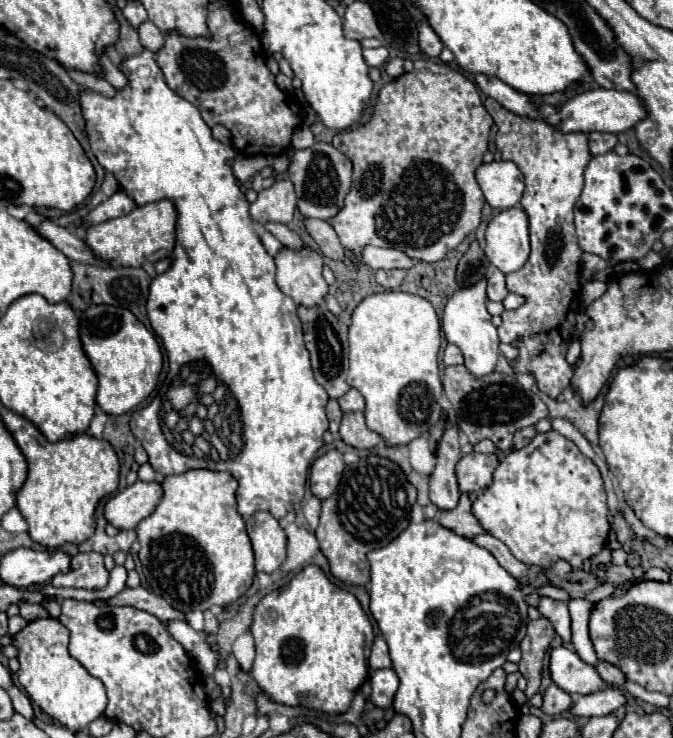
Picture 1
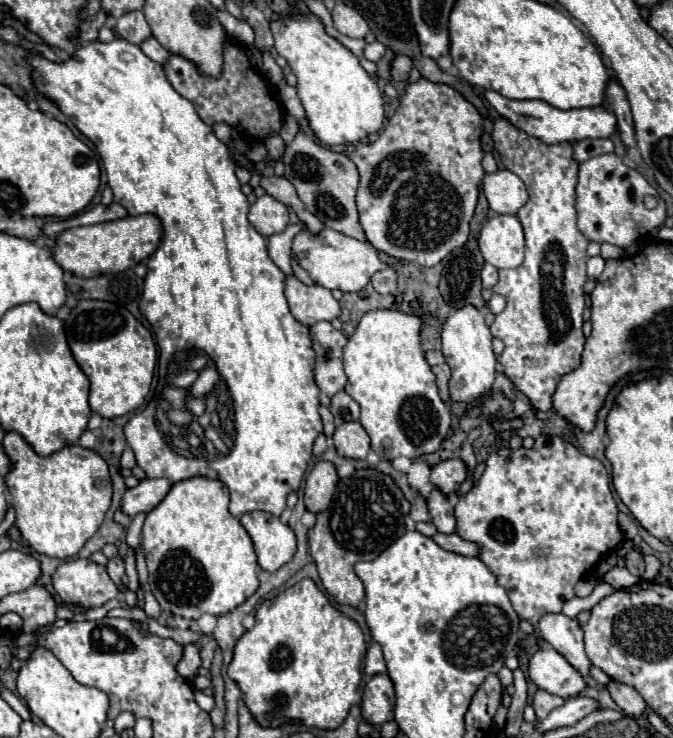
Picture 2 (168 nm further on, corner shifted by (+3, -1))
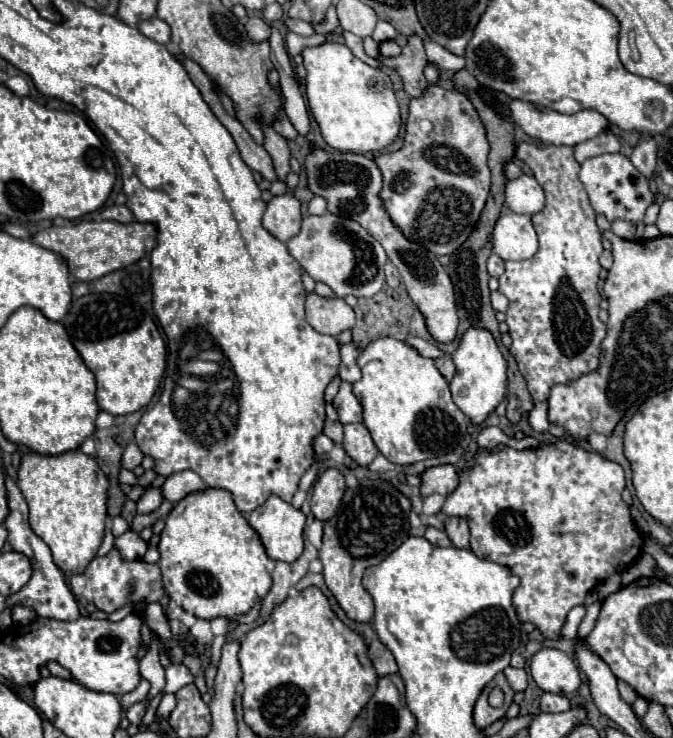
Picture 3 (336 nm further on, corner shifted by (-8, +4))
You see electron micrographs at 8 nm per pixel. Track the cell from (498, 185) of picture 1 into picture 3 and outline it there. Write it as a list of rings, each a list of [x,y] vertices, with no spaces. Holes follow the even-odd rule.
[[[522,175],[520,179],[508,181],[506,185],[506,205],[514,213],[524,213],[524,215],[536,215],[544,209],[544,191],[538,185],[534,177]]]

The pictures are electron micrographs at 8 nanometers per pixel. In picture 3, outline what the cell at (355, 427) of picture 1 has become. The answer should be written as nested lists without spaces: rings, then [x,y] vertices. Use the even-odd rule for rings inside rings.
[[[352,423],[344,425],[344,451],[350,455],[350,459],[358,465],[370,465],[372,459],[378,455],[378,449],[370,437],[370,431],[364,427],[364,423]]]

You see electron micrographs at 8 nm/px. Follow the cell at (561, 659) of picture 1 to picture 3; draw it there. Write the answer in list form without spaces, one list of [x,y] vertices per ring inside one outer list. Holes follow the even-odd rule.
[[[542,647],[534,653],[530,673],[536,685],[548,693],[574,693],[582,683],[574,659],[550,647]]]

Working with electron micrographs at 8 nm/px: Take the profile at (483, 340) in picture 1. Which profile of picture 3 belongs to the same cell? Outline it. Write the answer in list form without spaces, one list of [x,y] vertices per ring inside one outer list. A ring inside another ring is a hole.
[[[472,327],[464,333],[460,347],[454,351],[452,359],[458,373],[450,381],[452,399],[474,425],[482,425],[506,395],[506,359],[500,353],[492,333],[482,327]]]

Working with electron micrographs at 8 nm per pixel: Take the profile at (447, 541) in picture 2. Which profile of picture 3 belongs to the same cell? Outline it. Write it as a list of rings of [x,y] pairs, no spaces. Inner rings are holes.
[[[428,527],[428,529],[426,529],[424,539],[428,539],[428,541],[430,541],[432,545],[436,545],[436,547],[450,547],[450,545],[452,545],[450,539],[448,539],[448,535],[446,535],[444,531],[434,529],[434,527]]]

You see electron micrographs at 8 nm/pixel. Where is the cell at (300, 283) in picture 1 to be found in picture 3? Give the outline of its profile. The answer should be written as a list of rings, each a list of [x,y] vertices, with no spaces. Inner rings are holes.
[[[310,293],[306,297],[306,319],[314,331],[338,337],[342,331],[354,327],[356,315],[340,297],[324,299]]]

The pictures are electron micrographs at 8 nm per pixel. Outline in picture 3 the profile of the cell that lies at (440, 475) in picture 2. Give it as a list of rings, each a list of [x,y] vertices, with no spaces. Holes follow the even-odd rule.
[[[438,465],[430,467],[424,473],[420,473],[422,485],[420,485],[420,495],[450,495],[458,487],[458,469],[456,465]]]

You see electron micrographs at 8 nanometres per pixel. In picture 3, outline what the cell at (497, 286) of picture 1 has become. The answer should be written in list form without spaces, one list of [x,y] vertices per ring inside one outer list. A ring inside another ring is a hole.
[[[490,255],[490,259],[488,259],[488,273],[492,275],[492,277],[500,277],[502,273],[504,273],[504,261],[498,257],[498,255]]]

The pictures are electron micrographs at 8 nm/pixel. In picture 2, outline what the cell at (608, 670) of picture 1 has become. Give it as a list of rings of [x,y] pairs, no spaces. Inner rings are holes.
[[[611,680],[611,682],[607,684],[607,690],[609,690],[611,698],[615,700],[615,704],[617,704],[625,714],[629,714],[629,716],[639,716],[639,714],[643,714],[645,702],[643,702],[641,694],[639,694],[633,686],[621,684],[621,682],[617,682],[617,680]]]

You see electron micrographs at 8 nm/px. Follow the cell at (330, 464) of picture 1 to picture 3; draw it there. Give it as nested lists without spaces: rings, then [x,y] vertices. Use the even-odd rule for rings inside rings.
[[[326,469],[318,481],[314,483],[312,489],[312,513],[318,521],[328,521],[346,491],[346,483],[344,483],[344,475],[338,469]]]

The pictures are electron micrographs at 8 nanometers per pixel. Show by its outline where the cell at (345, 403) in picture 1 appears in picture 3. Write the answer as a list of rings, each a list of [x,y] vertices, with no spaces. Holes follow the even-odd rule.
[[[342,381],[340,391],[338,391],[338,395],[334,397],[332,405],[334,405],[334,409],[338,411],[338,417],[340,417],[340,423],[342,423],[342,425],[346,425],[346,423],[360,423],[360,421],[362,421],[362,405],[360,405],[360,401],[354,397],[350,383]]]

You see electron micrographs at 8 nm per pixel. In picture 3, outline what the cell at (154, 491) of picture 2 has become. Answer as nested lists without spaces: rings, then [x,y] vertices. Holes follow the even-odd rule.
[[[180,471],[180,473],[174,473],[166,479],[166,483],[162,485],[162,493],[164,493],[164,499],[172,501],[172,503],[178,503],[180,499],[184,499],[186,495],[190,493],[196,493],[196,491],[204,491],[206,489],[206,483],[200,479],[200,475],[196,475],[194,471]]]

